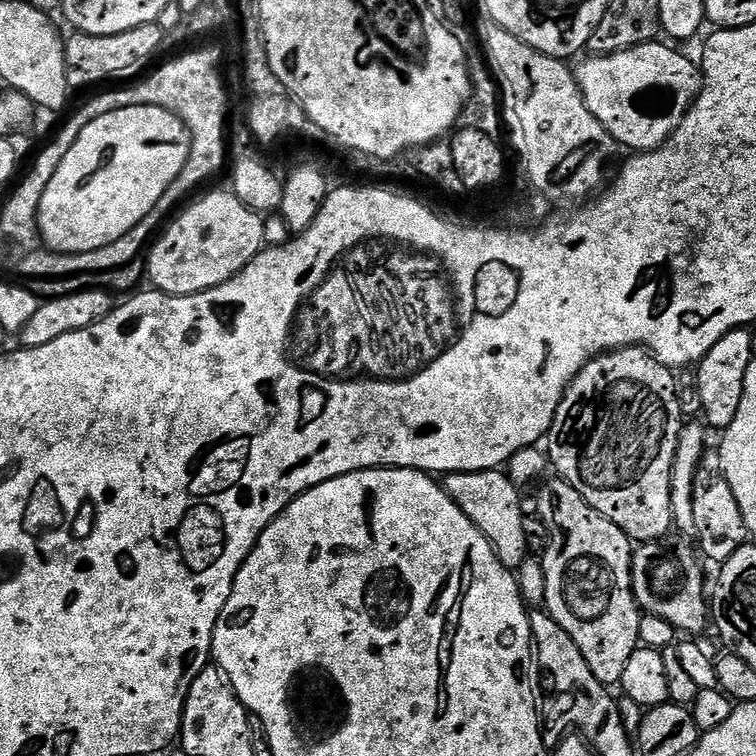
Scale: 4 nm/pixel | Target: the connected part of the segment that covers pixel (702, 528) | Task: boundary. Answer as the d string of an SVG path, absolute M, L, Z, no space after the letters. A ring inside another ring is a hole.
M716 450L705 451L694 478L694 526L695 539L700 540L699 551L715 562L728 560L730 554L738 551L749 539L742 510L738 510L738 498L734 498L734 490L730 490L730 482L726 482L726 474L720 469L720 453Z

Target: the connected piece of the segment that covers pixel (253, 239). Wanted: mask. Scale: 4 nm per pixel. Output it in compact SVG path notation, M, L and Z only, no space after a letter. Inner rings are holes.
M231 190L208 192L182 212L163 229L162 235L151 245L152 253L150 248L146 256L146 276L149 281L152 279L151 287L157 292L171 296L189 296L205 292L214 286L222 286L222 282L230 282L230 278L238 275L265 247L261 213L246 207Z

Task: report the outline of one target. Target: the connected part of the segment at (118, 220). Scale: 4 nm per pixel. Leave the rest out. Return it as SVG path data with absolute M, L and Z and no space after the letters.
M126 106L122 110L110 110L110 114L102 114L102 118L94 118L94 122L78 134L74 146L66 150L66 158L62 158L58 170L54 170L54 178L50 178L50 186L46 186L46 194L42 194L38 226L45 249L73 256L102 250L102 246L118 242L118 238L134 230L138 222L158 206L158 198L162 198L178 174L182 174L191 149L192 135L182 118L162 106Z

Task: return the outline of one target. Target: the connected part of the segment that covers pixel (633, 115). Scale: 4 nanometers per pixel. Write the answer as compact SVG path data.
M644 43L606 56L589 55L574 68L590 114L602 122L617 145L625 144L636 154L653 152L671 138L702 87L697 61L695 64L690 57L675 52L671 43L658 43Z

